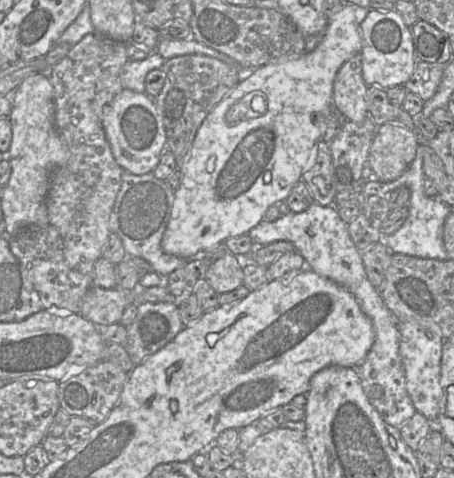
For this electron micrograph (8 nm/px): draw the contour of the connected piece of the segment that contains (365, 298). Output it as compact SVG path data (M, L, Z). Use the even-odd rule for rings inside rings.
M313 202L302 212L294 213L290 211L287 215L280 216L273 222L266 220L261 221L256 227L250 230L248 235L256 247L265 246L278 241L289 241L293 243L296 247L296 251L305 259L307 268L344 286L356 298L362 311L372 322L375 331L375 341L365 360L359 366L353 368L356 368L360 376L364 393L370 404L387 424L400 430L400 428L412 418L416 409L406 389L405 373L399 353L400 335L397 321L386 307L377 288L369 281L362 262L361 252L353 243L348 231L348 224L341 219L335 206L322 206Z

